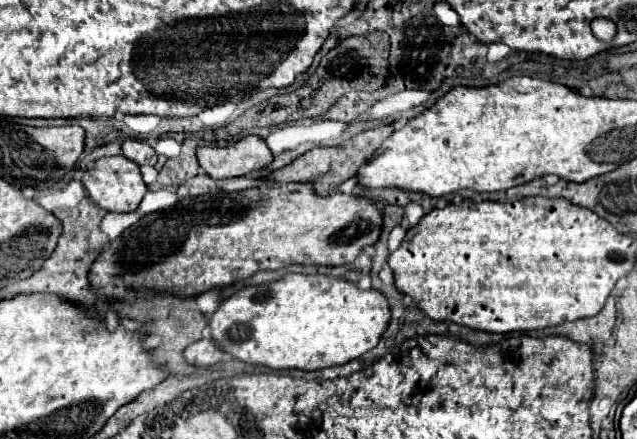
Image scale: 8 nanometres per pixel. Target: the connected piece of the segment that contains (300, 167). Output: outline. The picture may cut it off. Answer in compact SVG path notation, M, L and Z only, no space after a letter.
M385 123L385 125L379 125L375 129L367 129L367 131L361 131L357 135L353 135L351 139L347 139L347 145L337 145L337 147L317 147L317 149L311 149L309 153L297 157L289 167L285 169L279 169L273 173L273 177L277 181L313 181L315 183L315 191L319 195L327 195L329 189L341 185L343 181L351 179L357 175L357 171L361 169L363 163L367 163L375 151L379 149L381 141L387 139L391 133L393 133L393 125L391 123Z

